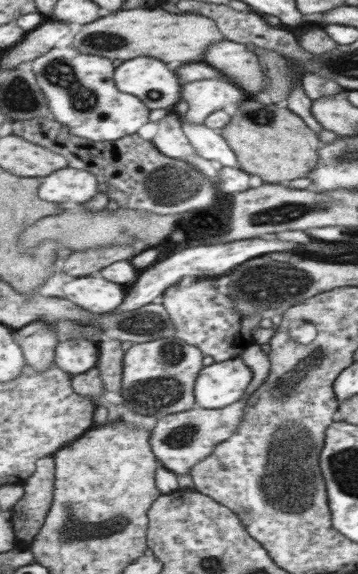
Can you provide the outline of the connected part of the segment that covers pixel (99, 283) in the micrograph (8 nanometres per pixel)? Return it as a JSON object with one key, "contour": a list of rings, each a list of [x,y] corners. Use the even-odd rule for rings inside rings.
{"contour":[[[103,275],[75,278],[63,290],[68,300],[96,314],[115,311],[126,294],[122,285],[107,281]]]}

